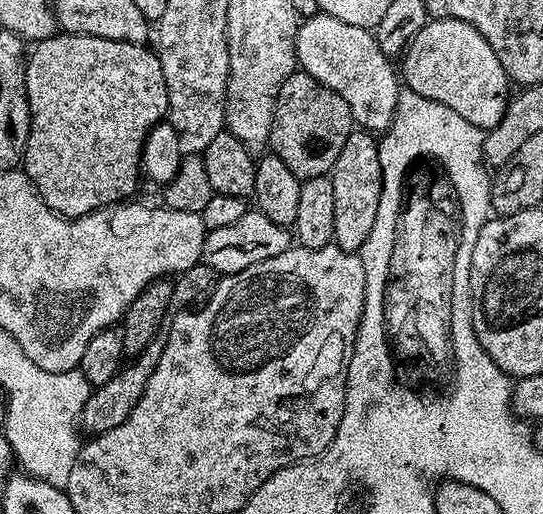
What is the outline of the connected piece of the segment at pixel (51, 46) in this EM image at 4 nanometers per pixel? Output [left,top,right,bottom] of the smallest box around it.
[24,34,168,218]

